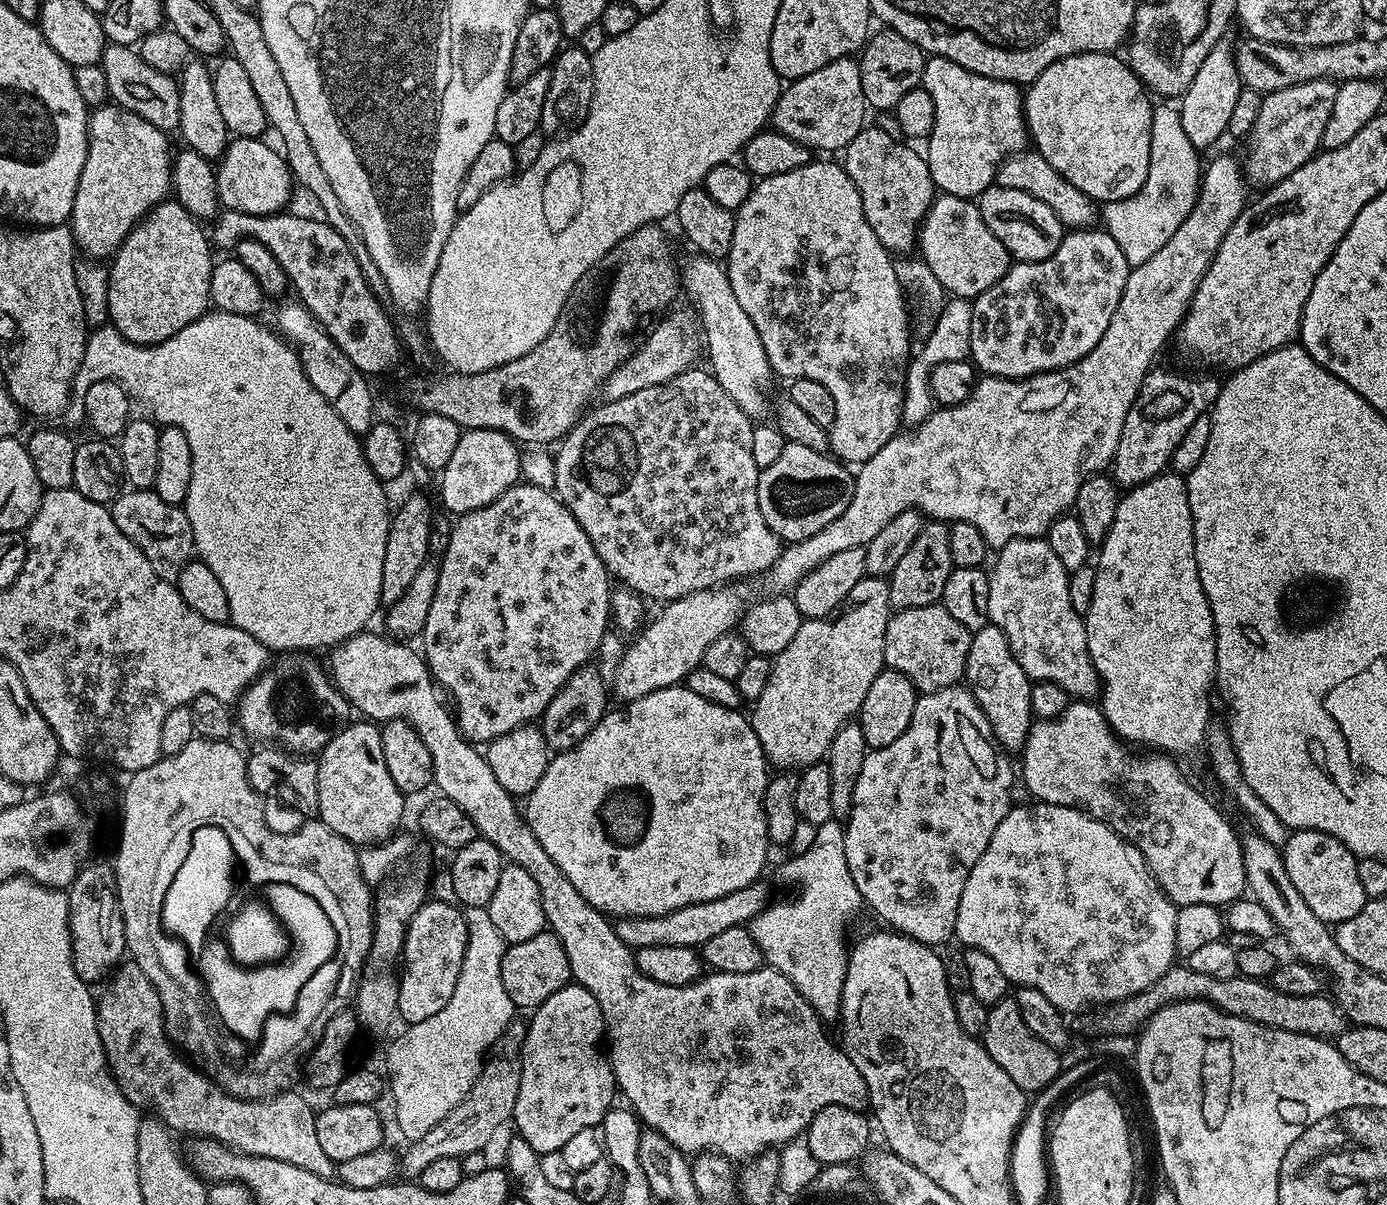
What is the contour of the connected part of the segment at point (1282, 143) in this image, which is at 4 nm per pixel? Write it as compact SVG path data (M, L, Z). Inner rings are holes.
M1318 79L1298 82L1298 86L1286 86L1286 90L1274 90L1261 99L1258 122L1254 122L1246 140L1248 157L1242 160L1244 179L1251 187L1253 184L1260 188L1256 190L1271 188L1321 151L1322 133L1333 113L1338 88L1335 81Z

